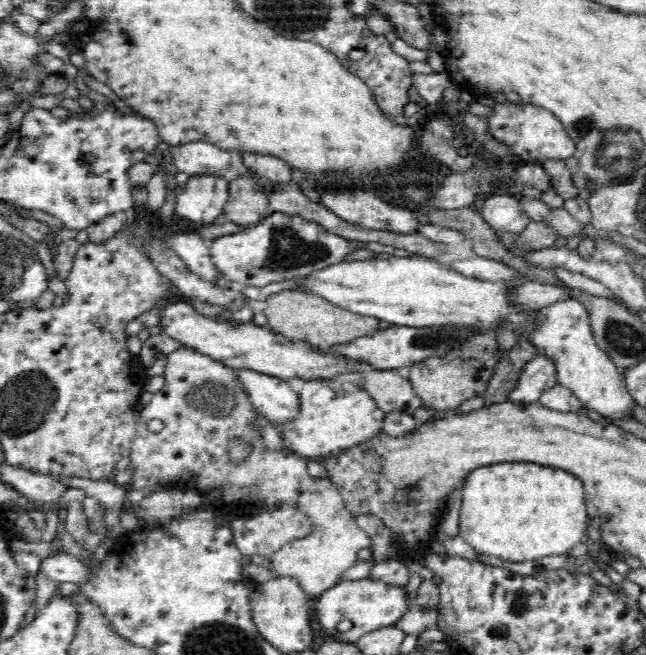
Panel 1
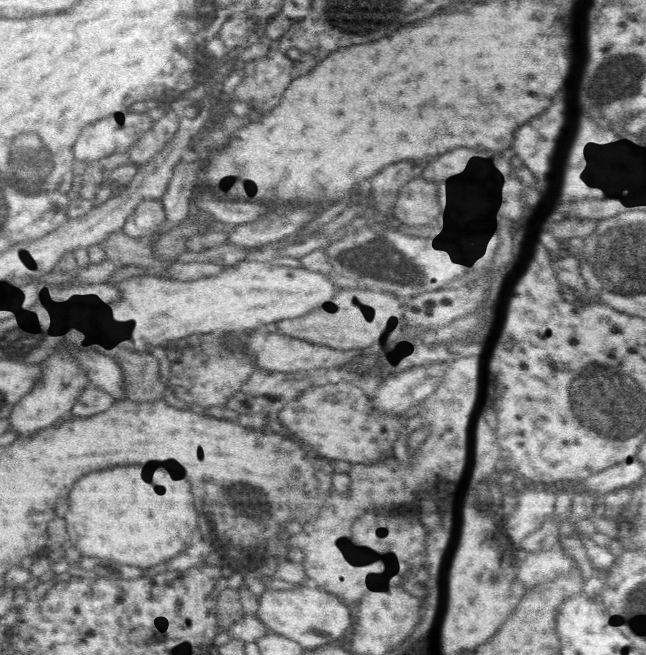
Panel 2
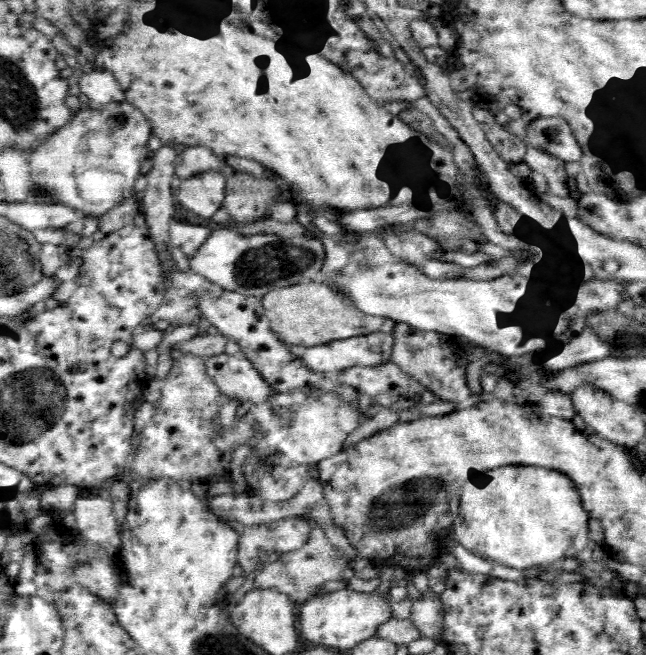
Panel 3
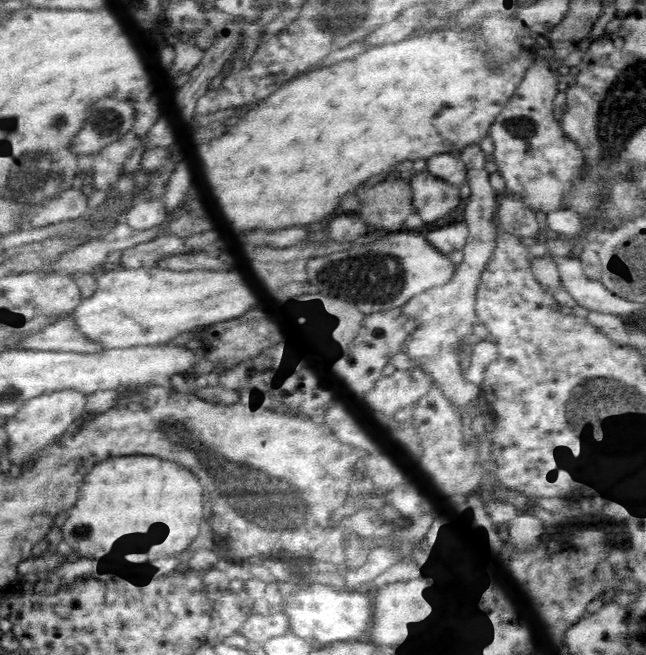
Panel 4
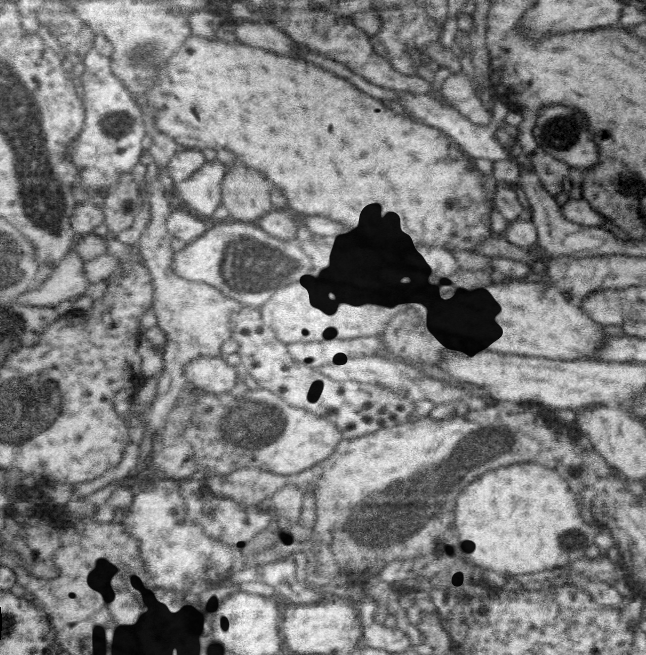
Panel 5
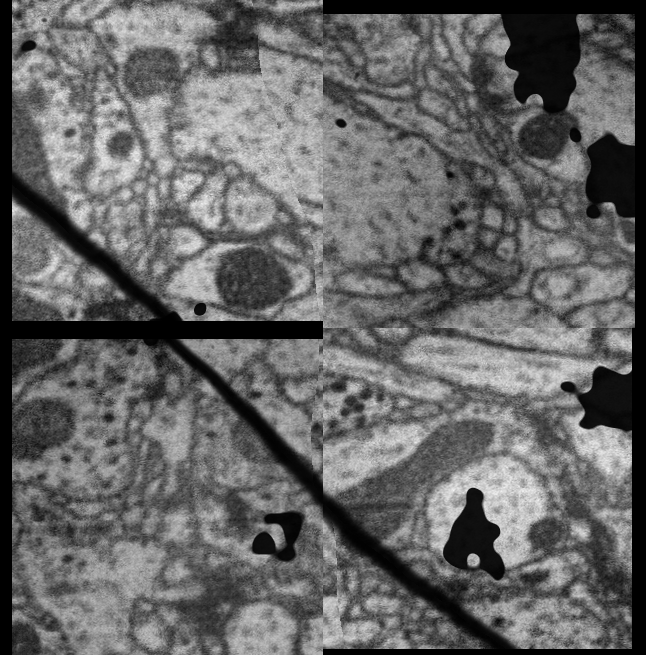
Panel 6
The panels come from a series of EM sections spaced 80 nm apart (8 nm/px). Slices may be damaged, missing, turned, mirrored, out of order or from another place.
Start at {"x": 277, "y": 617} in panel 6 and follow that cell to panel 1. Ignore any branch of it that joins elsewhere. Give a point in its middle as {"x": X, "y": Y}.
{"x": 282, "y": 611}

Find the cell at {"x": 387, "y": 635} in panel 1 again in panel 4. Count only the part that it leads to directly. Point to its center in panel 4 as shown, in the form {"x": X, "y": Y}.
{"x": 287, "y": 648}

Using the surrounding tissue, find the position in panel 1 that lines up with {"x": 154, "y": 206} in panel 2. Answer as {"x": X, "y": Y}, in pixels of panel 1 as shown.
{"x": 498, "y": 204}

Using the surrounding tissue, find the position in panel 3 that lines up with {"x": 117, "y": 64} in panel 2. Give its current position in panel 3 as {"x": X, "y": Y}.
{"x": 533, "y": 63}

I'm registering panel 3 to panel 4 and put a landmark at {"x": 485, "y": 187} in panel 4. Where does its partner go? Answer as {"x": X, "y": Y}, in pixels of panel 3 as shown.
{"x": 152, "y": 182}

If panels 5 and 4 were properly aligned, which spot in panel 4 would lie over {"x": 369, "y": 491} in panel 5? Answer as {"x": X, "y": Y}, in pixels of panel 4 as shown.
{"x": 295, "y": 478}

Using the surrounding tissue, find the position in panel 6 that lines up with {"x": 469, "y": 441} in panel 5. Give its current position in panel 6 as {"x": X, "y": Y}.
{"x": 441, "y": 436}

